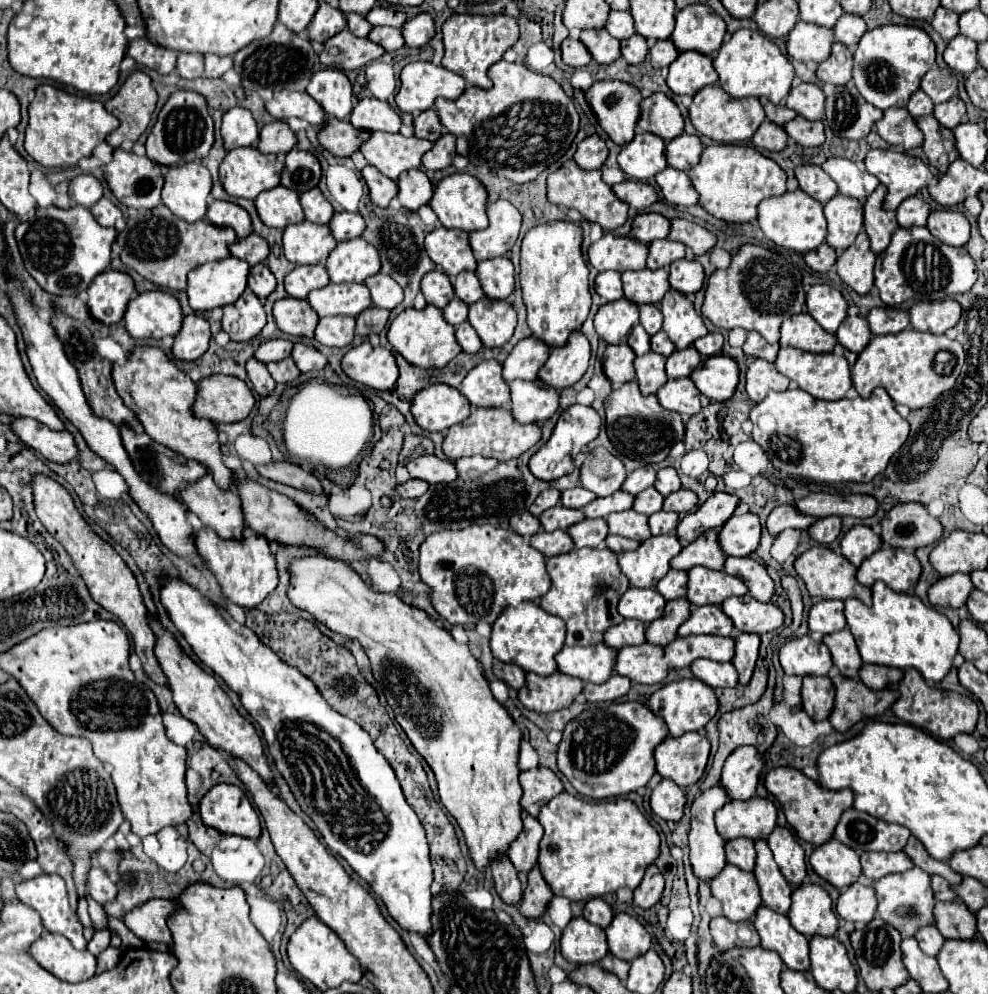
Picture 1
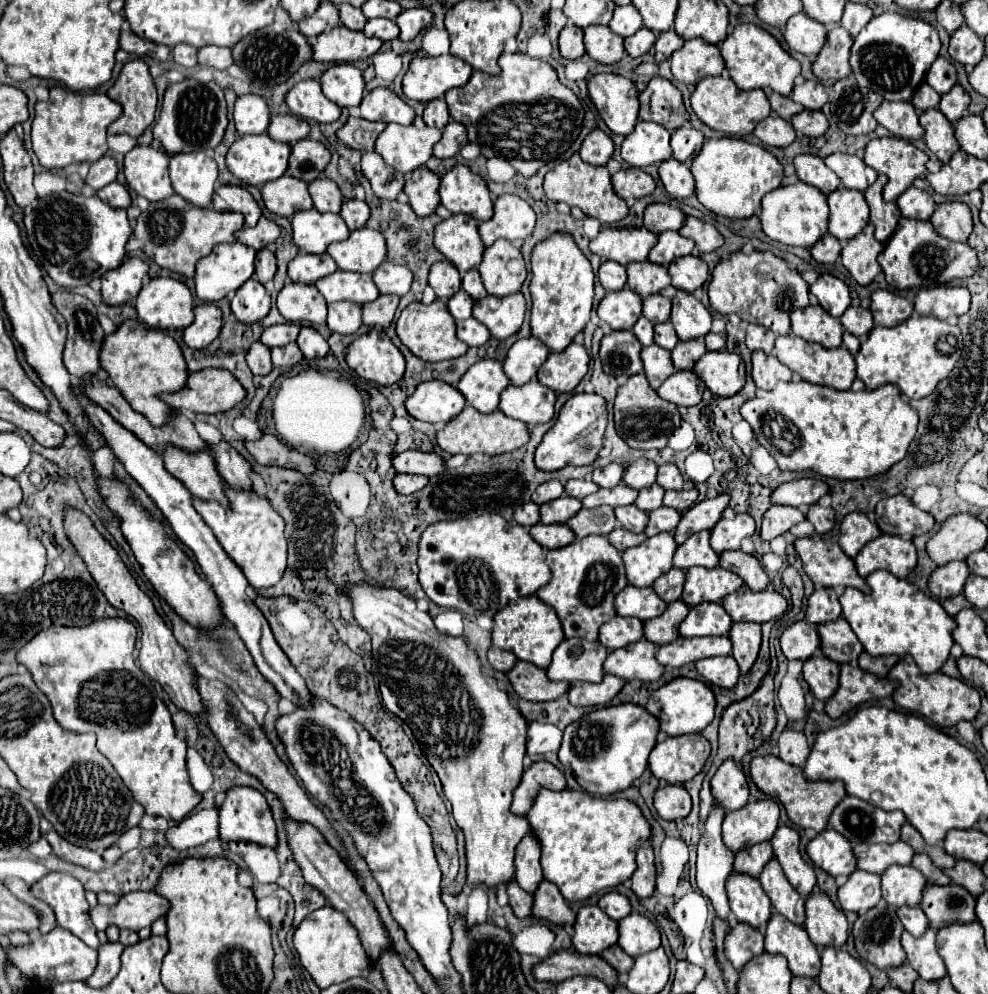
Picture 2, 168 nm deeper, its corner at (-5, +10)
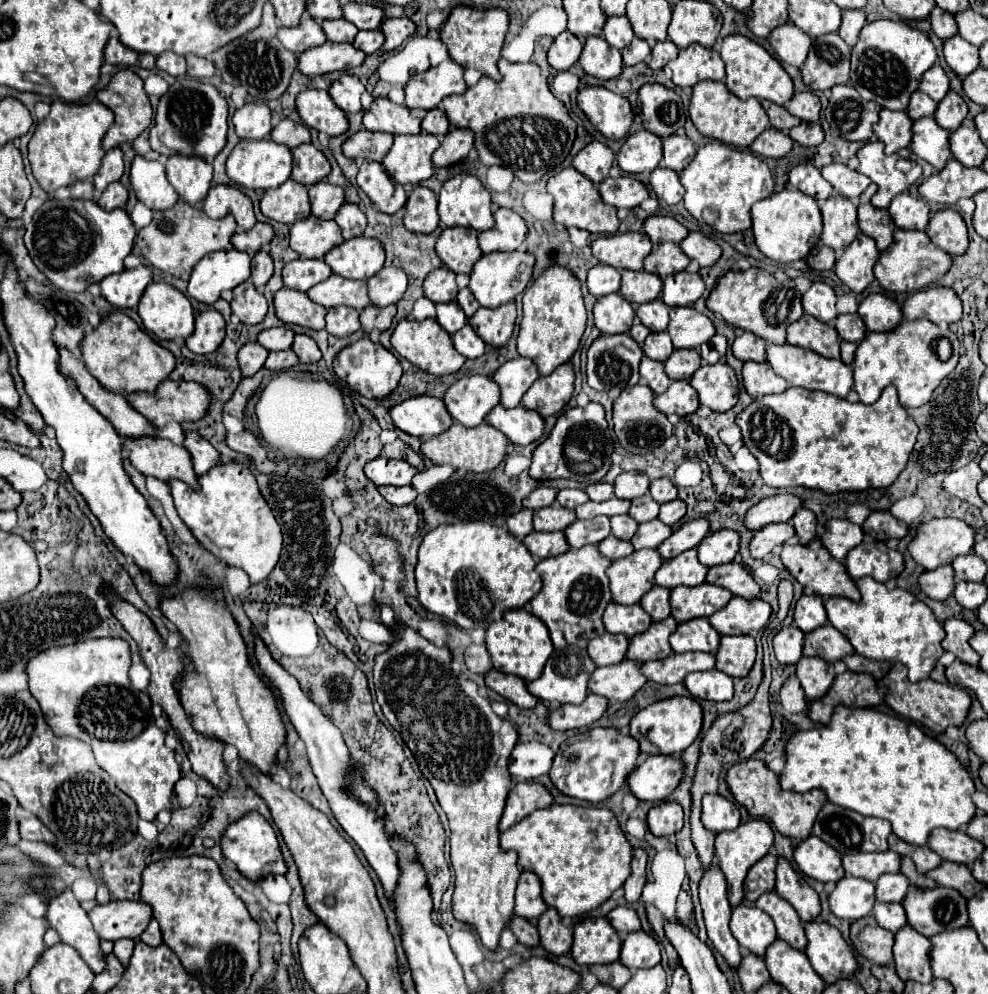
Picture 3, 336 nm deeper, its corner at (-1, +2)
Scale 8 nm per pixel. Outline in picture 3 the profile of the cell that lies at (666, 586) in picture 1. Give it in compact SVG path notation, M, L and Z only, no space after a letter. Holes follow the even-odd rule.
M653 586L643 598L641 598L641 606L647 608L647 612L651 614L653 622L659 622L663 618L667 618L671 614L671 608L669 608L669 596L671 596L671 590L667 588L661 588L661 586Z

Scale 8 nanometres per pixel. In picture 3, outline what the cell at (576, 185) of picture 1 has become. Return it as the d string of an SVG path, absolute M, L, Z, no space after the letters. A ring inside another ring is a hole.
M573 166L561 170L559 174L551 176L547 180L547 192L553 196L553 220L565 228L583 228L591 234L613 234L619 228L617 210L613 206L607 206L601 200L599 190L593 186L591 180L587 180L583 174L579 174Z

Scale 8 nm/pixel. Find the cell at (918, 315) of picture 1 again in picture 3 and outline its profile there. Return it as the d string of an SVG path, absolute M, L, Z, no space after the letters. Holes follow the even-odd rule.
M925 288L911 294L903 304L903 314L907 320L931 320L935 324L953 324L961 320L963 306L959 296L951 288Z

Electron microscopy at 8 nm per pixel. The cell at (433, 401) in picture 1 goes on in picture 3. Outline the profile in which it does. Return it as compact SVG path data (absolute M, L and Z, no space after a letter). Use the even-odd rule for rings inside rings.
M421 394L413 396L389 410L393 424L411 436L439 436L449 430L453 418L441 398Z

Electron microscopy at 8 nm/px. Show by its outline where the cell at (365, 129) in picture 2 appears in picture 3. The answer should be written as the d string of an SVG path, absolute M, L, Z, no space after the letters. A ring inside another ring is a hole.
M359 130L357 134L349 136L343 142L343 154L347 158L367 158L367 160L375 160L381 162L381 158L385 156L387 148L391 148L391 134L385 132L369 132L369 130Z

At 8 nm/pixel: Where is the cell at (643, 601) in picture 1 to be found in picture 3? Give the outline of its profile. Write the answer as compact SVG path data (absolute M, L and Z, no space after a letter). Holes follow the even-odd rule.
M611 602L603 614L603 624L607 632L625 634L629 638L645 632L651 626L651 622L653 622L651 616L639 604L623 606L623 604Z

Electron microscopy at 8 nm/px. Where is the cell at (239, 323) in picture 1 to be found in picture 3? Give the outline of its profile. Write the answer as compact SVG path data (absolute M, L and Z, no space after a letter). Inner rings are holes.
M247 280L233 290L231 310L243 324L259 324L267 314L267 300L255 290L253 282Z

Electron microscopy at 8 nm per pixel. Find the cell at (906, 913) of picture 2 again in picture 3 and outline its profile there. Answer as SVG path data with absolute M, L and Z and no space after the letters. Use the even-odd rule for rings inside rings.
M877 902L873 912L875 912L877 922L883 928L891 930L891 932L899 932L903 926L907 926L907 914L905 914L903 904L883 904L883 902Z

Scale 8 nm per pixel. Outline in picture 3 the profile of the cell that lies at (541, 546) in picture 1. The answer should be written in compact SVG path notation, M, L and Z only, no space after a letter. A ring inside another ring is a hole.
M531 532L525 536L523 544L529 548L531 554L539 558L549 558L549 556L559 556L569 550L569 544L565 540L563 532Z

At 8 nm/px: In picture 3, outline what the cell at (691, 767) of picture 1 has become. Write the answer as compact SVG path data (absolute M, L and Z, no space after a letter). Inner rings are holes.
M655 754L641 762L627 782L639 800L665 800L681 784L683 774L683 758Z

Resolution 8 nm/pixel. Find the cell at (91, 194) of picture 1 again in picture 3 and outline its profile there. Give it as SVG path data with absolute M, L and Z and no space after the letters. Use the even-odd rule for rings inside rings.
M113 148L109 150L105 156L103 156L103 162L101 162L101 168L97 170L97 174L93 176L93 184L99 192L103 192L111 182L117 182L121 176L123 176L123 152L119 148Z

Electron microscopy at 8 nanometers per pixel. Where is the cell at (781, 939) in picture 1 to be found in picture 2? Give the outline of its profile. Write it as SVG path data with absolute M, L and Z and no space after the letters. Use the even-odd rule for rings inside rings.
M777 912L771 916L765 930L765 952L785 956L793 976L801 978L819 976L821 968L819 948L811 944L807 932L801 926L791 924Z

